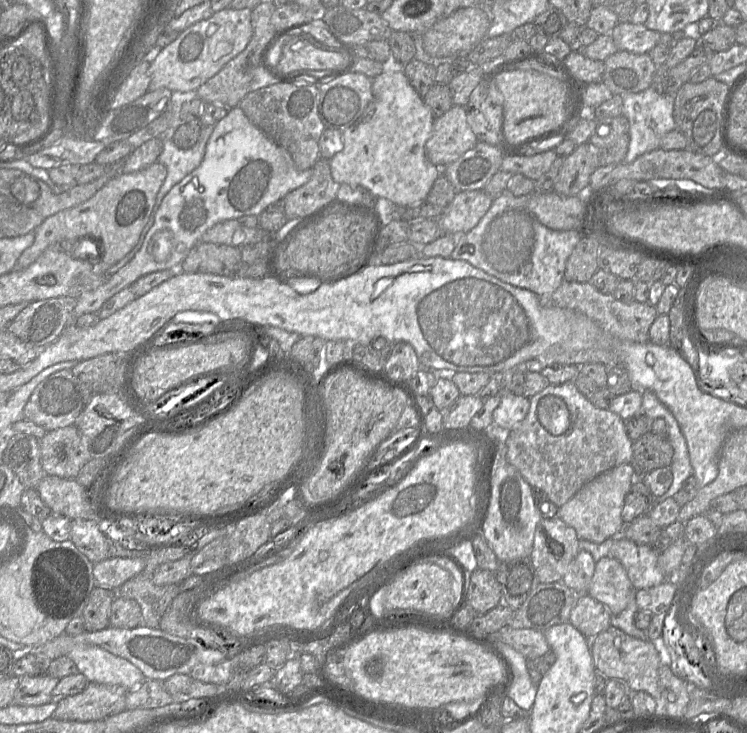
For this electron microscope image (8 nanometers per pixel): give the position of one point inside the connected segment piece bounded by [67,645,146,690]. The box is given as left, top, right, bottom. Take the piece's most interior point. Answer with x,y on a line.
99,666

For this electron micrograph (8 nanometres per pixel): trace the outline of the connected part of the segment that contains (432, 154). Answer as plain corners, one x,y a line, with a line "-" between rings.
453,105
445,114
435,118
426,157
438,168
456,161
478,142
467,122
467,108

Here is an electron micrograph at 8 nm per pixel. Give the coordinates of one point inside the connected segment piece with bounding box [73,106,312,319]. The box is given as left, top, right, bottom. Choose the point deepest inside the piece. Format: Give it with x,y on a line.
243,171

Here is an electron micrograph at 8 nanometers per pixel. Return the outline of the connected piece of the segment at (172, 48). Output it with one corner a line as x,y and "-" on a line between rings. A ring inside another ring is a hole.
227,7
182,31
176,40
162,49
150,63
151,82
148,91
168,89
170,92
195,92
246,48
253,34
251,15
252,10
248,8
236,10

